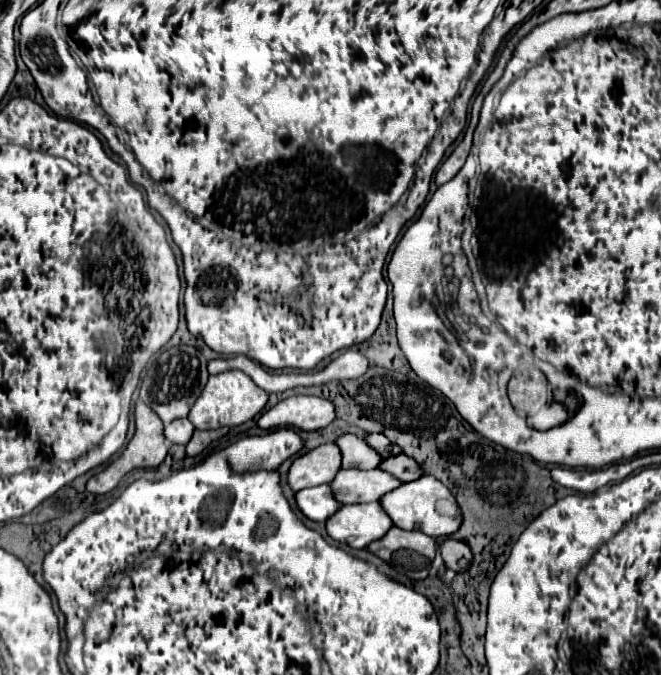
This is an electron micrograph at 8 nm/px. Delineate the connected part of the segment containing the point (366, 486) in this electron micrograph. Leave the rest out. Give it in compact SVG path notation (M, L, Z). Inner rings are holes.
M339 470L331 480L331 490L339 504L377 502L383 494L397 488L401 482L383 470Z

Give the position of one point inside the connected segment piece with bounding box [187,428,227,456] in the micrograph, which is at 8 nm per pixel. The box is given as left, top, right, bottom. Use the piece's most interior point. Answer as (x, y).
(201, 439)

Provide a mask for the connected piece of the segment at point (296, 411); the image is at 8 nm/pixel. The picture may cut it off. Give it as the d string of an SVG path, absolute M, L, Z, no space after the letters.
M291 396L269 408L257 420L261 430L273 428L297 428L297 430L319 430L331 424L335 408L329 400L317 396Z

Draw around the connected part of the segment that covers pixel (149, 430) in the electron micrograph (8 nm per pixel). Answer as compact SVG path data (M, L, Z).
M137 402L135 404L135 424L137 424L137 430L135 430L135 436L131 438L131 442L125 446L125 450L119 454L119 458L115 458L103 472L99 472L95 478L91 478L87 482L87 490L93 492L93 494L107 494L111 492L119 482L121 478L135 470L135 468L155 468L159 466L165 456L167 456L167 444L165 444L165 436L163 436L163 422L159 420L159 416L143 402Z

